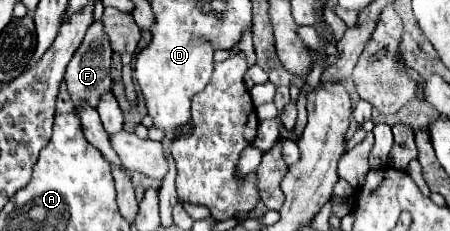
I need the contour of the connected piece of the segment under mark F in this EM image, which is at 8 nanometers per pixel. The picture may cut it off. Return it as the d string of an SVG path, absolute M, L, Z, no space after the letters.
M97 21L87 29L87 35L85 35L81 47L77 49L77 53L73 55L73 59L67 65L65 83L67 83L67 91L71 95L71 103L75 105L75 109L79 109L81 105L91 105L93 109L97 109L101 95L111 91L109 61L111 61L111 47L109 47L109 41L103 33L101 21Z

